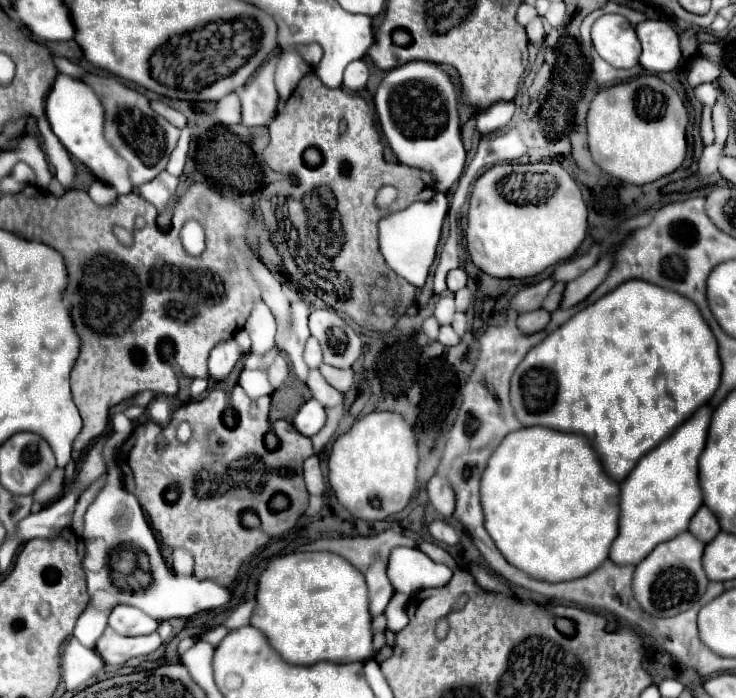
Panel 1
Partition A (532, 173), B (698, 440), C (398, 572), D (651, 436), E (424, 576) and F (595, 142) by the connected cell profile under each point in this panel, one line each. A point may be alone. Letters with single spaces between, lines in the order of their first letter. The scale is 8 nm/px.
A
B
C E
D
F

